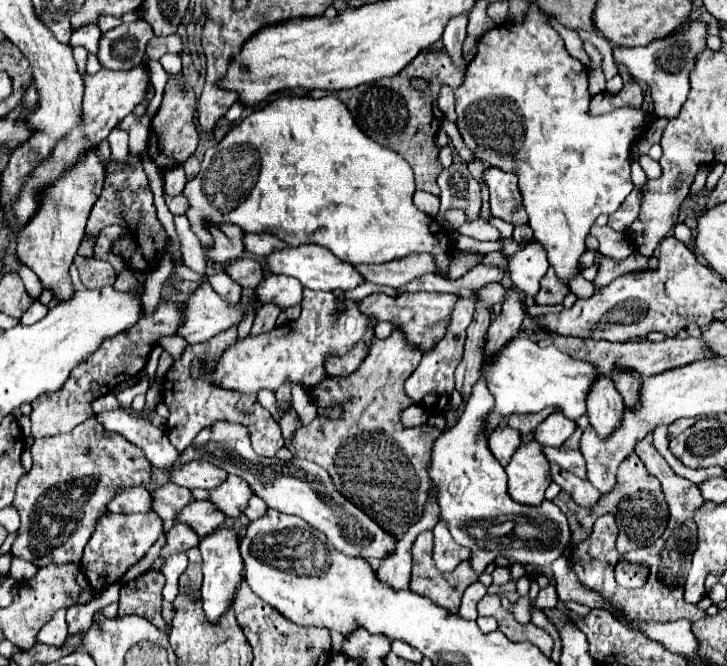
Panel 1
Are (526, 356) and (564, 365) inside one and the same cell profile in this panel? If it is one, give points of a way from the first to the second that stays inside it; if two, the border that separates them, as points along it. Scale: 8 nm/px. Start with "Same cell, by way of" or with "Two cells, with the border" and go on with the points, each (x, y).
Same cell, by way of (545, 367)

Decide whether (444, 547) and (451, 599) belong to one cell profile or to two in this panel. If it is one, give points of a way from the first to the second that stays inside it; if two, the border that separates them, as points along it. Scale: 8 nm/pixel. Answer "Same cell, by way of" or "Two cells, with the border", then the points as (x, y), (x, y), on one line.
Two cells, with the border (432, 531), (434, 535), (433, 557), (439, 571), (450, 573), (461, 561), (470, 560)

